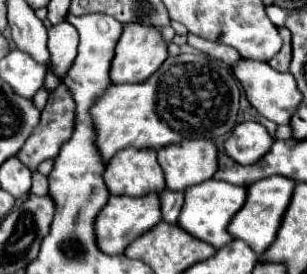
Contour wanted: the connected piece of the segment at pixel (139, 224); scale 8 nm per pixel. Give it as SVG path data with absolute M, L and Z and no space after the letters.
M149 193L149 197L109 197L107 205L99 211L95 219L95 241L97 247L107 255L123 253L125 247L143 235L147 229L155 227L161 221L161 211L157 205L157 193Z

